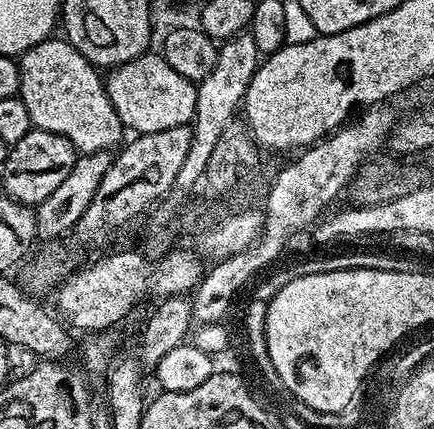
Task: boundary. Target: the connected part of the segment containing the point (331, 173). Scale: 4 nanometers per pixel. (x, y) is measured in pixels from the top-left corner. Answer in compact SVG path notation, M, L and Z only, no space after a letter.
M388 105L369 107L361 115L364 115L361 119L353 118L320 142L303 148L295 156L297 159L293 163L286 164L277 173L276 180L268 191L268 200L262 204L264 231L260 238L242 253L213 262L209 266L212 268L203 272L200 286L191 298L192 318L197 324L221 322L232 298L253 278L252 283L267 263L274 262L283 253L284 246L291 241L292 235L298 234L303 227L311 228L321 218L320 213L339 197L340 190L343 187L345 190L356 178L365 166L364 159L370 158L380 146L383 148L387 144L388 136L398 122L398 115Z

